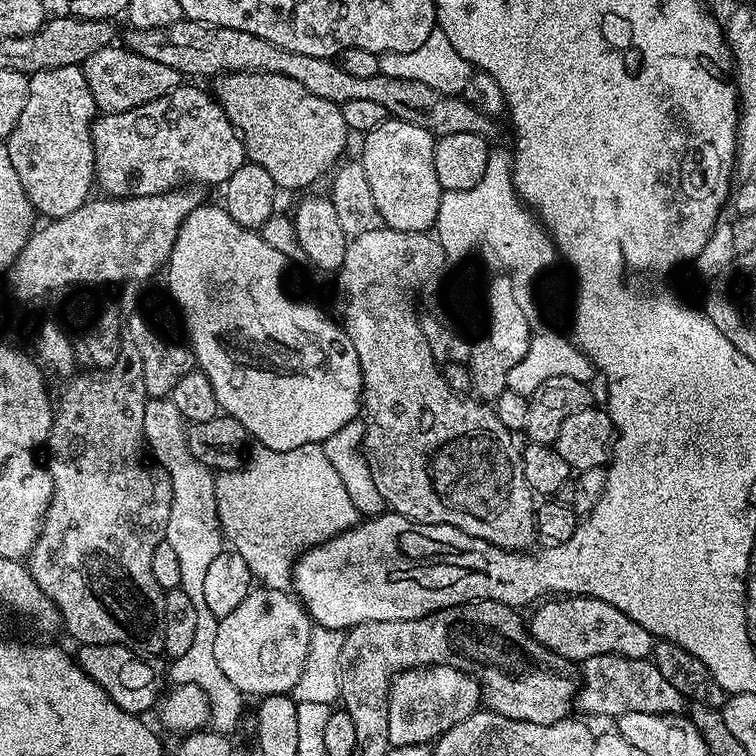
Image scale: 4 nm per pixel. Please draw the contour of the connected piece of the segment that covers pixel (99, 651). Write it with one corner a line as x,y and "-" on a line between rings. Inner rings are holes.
80,644
78,650
80,653
75,653
74,656
76,663
83,668
86,675
92,676
94,682
98,682
106,690
106,694
119,708
127,712
145,714
144,712
150,711
152,707
152,711
157,707
165,691
164,680
166,684
166,664
163,664
165,663
163,659
156,656
145,656
144,653
136,652
121,644

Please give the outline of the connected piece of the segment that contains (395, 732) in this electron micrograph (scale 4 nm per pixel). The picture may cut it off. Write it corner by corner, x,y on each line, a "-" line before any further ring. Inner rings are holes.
434,664
427,668
409,668
392,678
392,688
388,691
388,735
387,743
391,747
431,745
439,740
446,730
458,726
466,718
478,711
482,704
482,689
480,684
467,672
452,668
448,664

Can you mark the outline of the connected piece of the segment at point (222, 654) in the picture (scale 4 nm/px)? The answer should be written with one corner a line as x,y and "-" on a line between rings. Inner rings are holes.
253,587
252,591
242,598
242,603
237,606
226,618
217,620
218,634
214,634
214,659
218,667
239,692
245,697
263,698
276,693
291,693
292,688
302,675
302,668
306,666
306,658
310,650
310,634
313,625
304,605
291,591
283,588

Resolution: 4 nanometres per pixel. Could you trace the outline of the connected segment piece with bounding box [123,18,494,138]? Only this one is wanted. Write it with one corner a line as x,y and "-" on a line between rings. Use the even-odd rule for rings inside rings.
185,18
174,22
174,26
165,28
132,28
125,34
123,43
130,51
142,54
142,58
154,58
154,62
162,62
162,66
178,70
184,78
215,78
234,72
273,72
286,74
294,78
294,82
302,82
306,90
335,104
342,105
351,102
353,98
369,99
370,102
377,102
382,106
385,113
393,119
422,126
438,138
456,133
478,133
488,136
494,124
491,117
480,113
461,95
436,90
432,86
410,79
390,78
389,75
378,74
373,78
353,77
346,74
346,70
342,70
335,59
314,58
310,54
287,52
266,42
266,38
246,34
246,30
219,28
213,24
203,24

